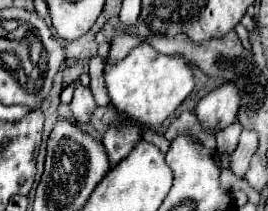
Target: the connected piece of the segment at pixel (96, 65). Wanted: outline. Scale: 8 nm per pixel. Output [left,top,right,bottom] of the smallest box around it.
[90,57,110,105]

